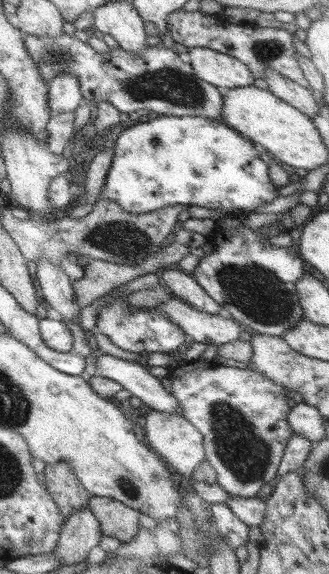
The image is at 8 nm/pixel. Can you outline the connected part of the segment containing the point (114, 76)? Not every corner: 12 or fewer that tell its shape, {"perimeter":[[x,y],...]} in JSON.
{"perimeter":[[25,35],[45,81],[69,73],[123,116],[221,119],[222,94],[163,43],[100,54]]}

